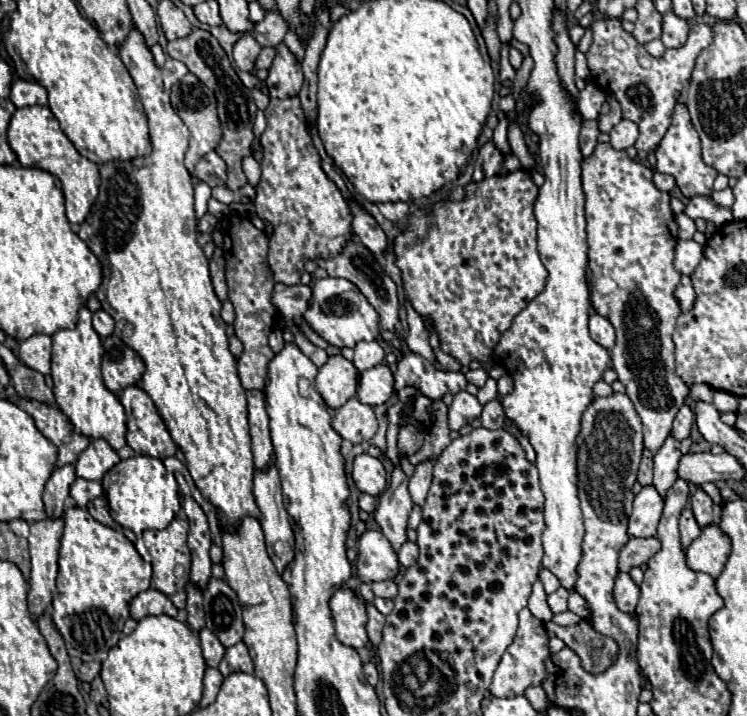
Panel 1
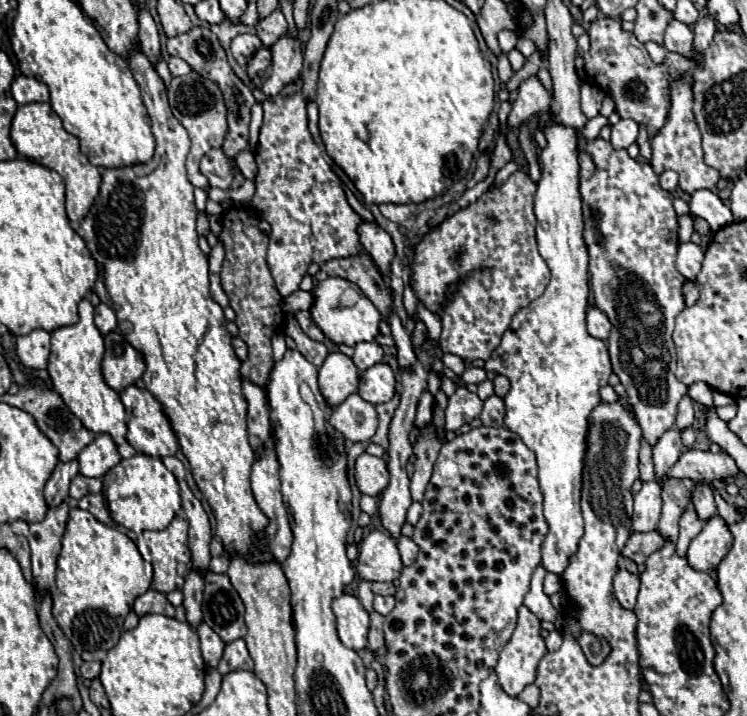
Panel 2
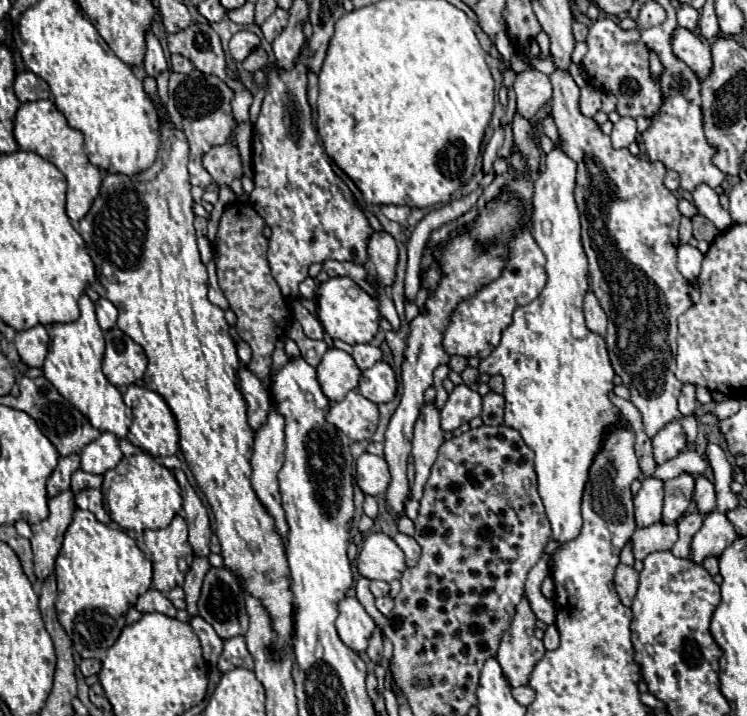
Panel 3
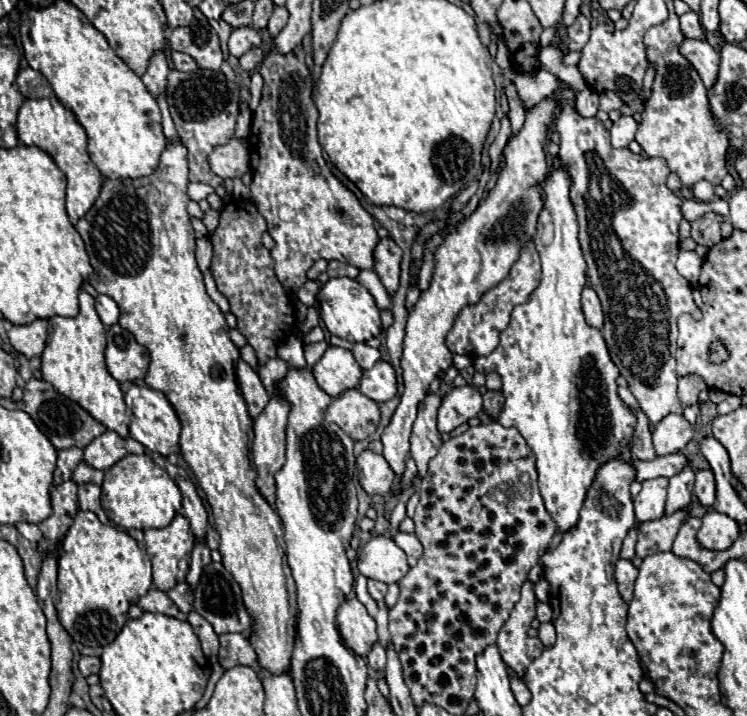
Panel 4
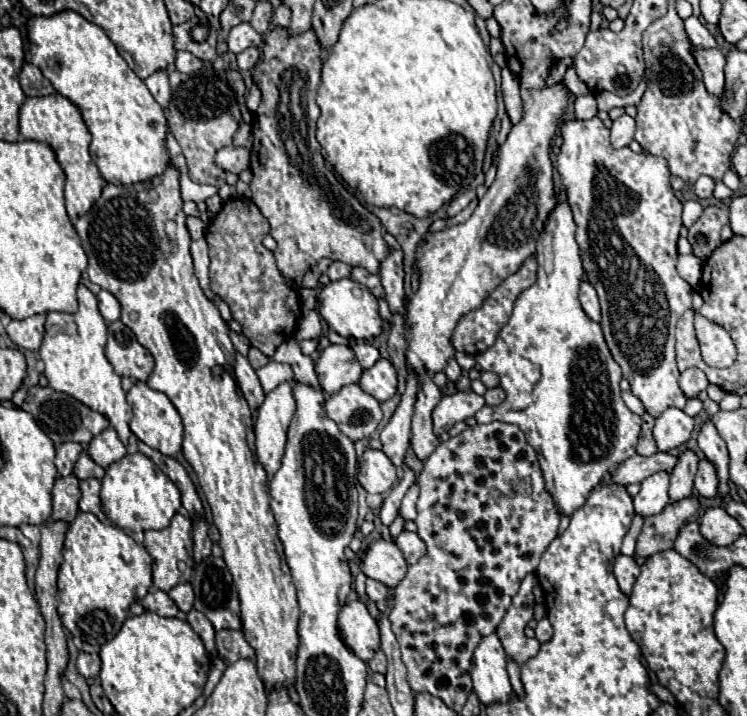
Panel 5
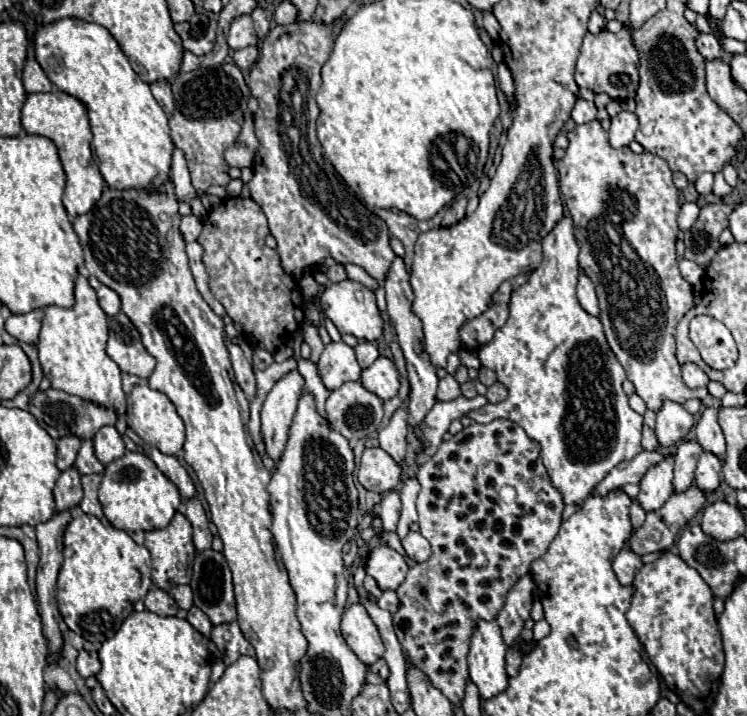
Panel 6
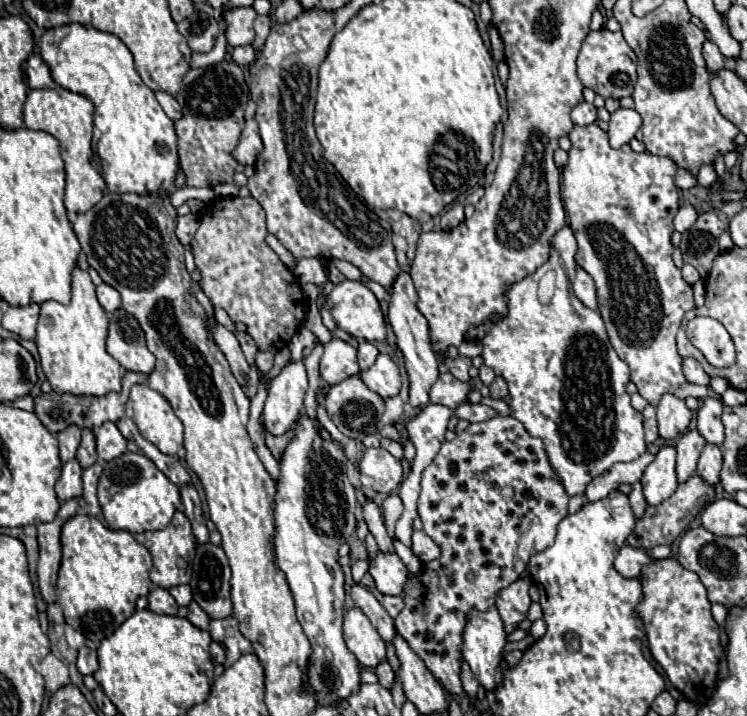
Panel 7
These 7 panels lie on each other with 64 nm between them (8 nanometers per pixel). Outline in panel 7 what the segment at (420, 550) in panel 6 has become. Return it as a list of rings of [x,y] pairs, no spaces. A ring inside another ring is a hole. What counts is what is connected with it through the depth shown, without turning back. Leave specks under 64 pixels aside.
[[[416,530],[416,532],[412,534],[412,542],[414,542],[412,552],[414,552],[424,564],[428,564],[428,562],[432,562],[432,560],[436,560],[436,558],[440,556],[440,546],[438,546],[424,530]]]

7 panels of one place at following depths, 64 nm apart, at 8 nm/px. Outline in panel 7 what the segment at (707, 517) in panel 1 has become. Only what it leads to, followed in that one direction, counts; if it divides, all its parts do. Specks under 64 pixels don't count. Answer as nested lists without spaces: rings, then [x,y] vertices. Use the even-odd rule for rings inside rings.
[[[706,444],[700,460],[698,460],[698,470],[696,474],[702,476],[708,484],[718,484],[718,476],[720,476],[720,468],[722,468],[722,450],[714,444]]]

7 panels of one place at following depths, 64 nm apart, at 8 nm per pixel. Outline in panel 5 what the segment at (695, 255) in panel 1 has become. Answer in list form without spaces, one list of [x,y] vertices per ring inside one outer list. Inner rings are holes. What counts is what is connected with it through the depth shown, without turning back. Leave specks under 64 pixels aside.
[[[688,254],[688,256],[680,256],[678,258],[678,274],[692,286],[696,288],[698,282],[700,282],[700,276],[702,276],[702,262]]]

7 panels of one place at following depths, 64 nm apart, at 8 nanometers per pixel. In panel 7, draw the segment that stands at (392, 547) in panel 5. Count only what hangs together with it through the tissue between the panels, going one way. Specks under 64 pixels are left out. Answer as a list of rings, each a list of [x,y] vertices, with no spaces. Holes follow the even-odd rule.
[[[378,554],[370,562],[370,574],[376,582],[378,592],[388,596],[400,596],[408,580],[408,570],[398,558],[398,554]]]

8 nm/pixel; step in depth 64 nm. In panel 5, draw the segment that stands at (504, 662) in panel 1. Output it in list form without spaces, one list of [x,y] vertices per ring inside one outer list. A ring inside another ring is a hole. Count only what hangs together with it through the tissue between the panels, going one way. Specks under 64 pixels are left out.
[[[528,574],[522,580],[518,594],[512,598],[510,608],[506,610],[506,616],[502,618],[496,630],[508,658],[512,658],[518,664],[524,664],[524,660],[536,656],[536,652],[540,650],[540,642],[536,638],[524,636],[524,628],[532,620],[532,612],[534,612],[532,588],[536,584],[538,580],[534,574]]]

